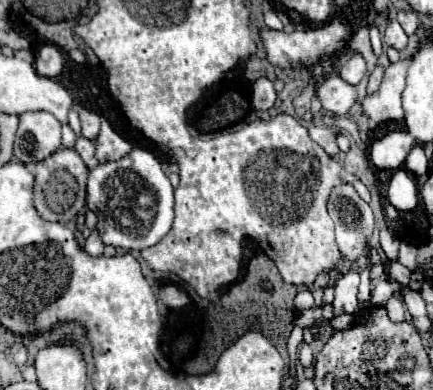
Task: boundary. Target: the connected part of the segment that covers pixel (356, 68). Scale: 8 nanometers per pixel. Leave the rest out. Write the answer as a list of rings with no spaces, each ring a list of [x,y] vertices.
[[[354,53],[344,61],[344,65],[340,69],[340,77],[350,85],[358,85],[362,81],[362,77],[366,75],[366,71],[368,71],[366,61]]]

